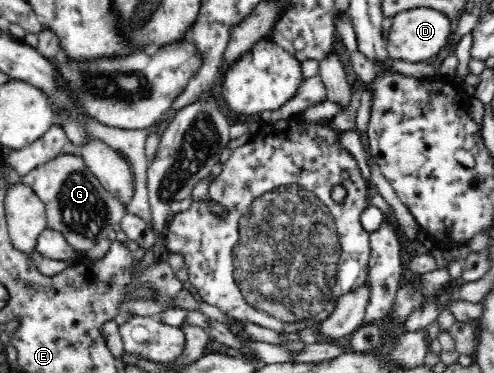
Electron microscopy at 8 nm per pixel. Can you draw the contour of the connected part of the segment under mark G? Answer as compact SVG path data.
M63 154L50 160L46 164L31 170L21 177L45 204L47 215L47 229L54 230L64 237L76 251L93 249L101 240L110 238L114 234L114 226L121 225L122 218L128 213L125 204L112 192L108 192L102 183L92 174L79 154Z

